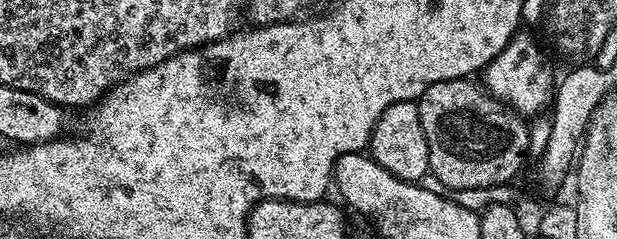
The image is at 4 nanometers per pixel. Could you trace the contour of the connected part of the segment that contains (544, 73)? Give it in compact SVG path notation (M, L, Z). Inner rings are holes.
M517 30L510 42L490 63L482 69L482 83L491 96L507 104L514 112L525 118L536 118L553 103L554 78L552 68L542 49L528 30Z

